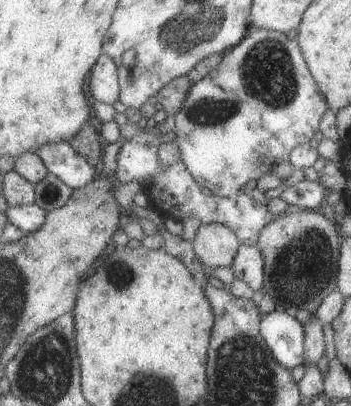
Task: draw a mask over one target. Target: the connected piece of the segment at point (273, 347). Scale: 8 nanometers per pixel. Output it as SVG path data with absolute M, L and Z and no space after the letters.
M275 309L271 313L261 314L259 333L277 363L290 370L304 363L305 332L293 312Z

